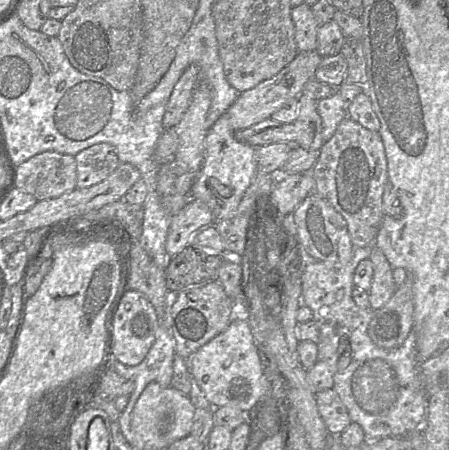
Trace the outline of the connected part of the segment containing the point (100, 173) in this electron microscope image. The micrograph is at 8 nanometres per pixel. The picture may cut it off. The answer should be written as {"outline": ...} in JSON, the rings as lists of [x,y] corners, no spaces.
{"outline":[[[99,143],[75,156],[77,188],[85,189],[104,181],[120,165],[115,148]]]}

